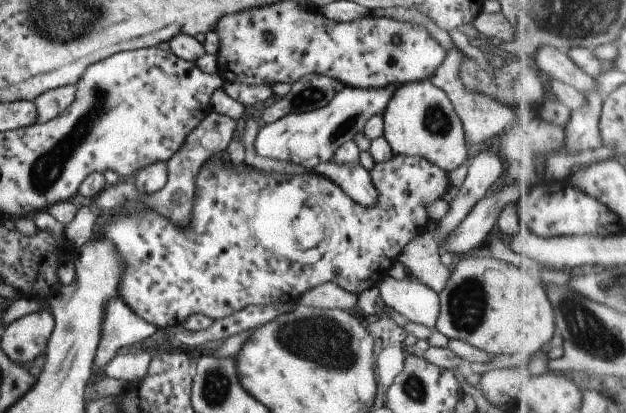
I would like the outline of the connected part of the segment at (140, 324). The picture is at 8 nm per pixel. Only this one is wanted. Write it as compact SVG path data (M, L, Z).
M116 298L108 302L102 321L101 335L92 364L103 368L115 356L116 350L124 346L140 344L149 338L156 328L142 320L122 300Z

